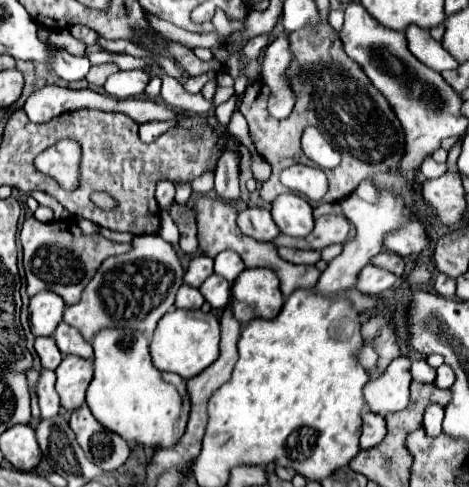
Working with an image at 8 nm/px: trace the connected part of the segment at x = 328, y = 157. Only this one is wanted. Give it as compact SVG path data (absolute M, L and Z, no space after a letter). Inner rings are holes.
M308 126L304 130L304 134L302 134L302 150L320 168L334 168L340 162L334 148L326 142L324 134L320 130L316 130L314 126Z

